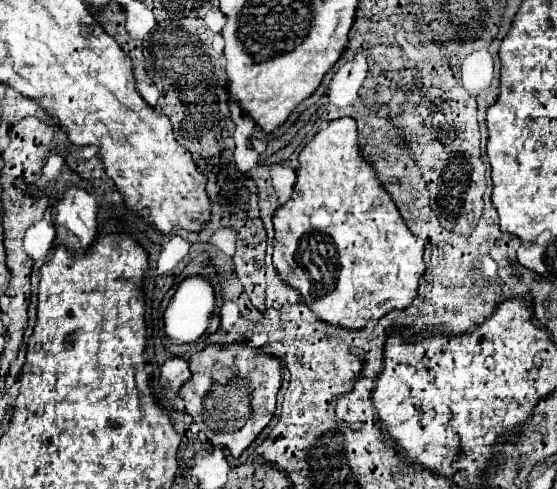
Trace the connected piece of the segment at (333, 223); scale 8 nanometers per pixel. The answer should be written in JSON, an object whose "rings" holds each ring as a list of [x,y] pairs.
{"rings":[[[339,118],[329,122],[329,126],[325,130],[319,130],[315,134],[315,138],[303,148],[303,152],[299,154],[299,170],[297,170],[297,184],[293,188],[293,196],[287,204],[283,204],[275,216],[273,216],[273,226],[275,226],[275,244],[273,244],[273,266],[279,274],[279,278],[283,278],[285,284],[289,284],[291,288],[297,288],[303,302],[309,306],[309,310],[313,310],[313,314],[317,314],[317,318],[321,318],[321,322],[327,322],[331,326],[341,326],[347,330],[361,330],[369,320],[379,320],[383,318],[387,312],[391,310],[405,310],[411,306],[413,298],[417,296],[417,286],[419,286],[419,278],[425,274],[425,262],[423,262],[423,242],[421,238],[413,236],[405,222],[401,220],[401,214],[397,210],[397,206],[393,204],[393,200],[389,198],[389,194],[381,188],[373,168],[363,160],[361,150],[357,146],[357,128],[355,128],[355,120],[353,118]]]}

